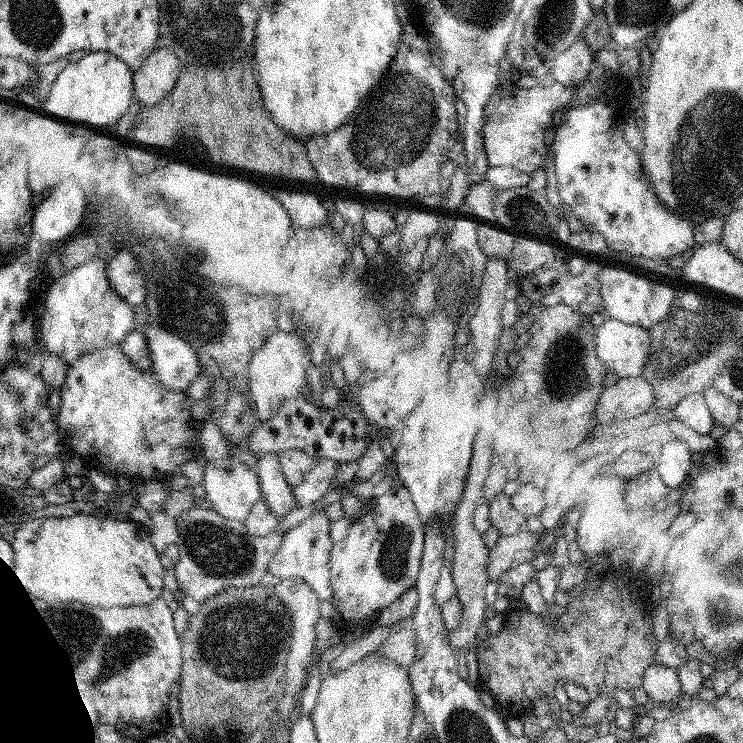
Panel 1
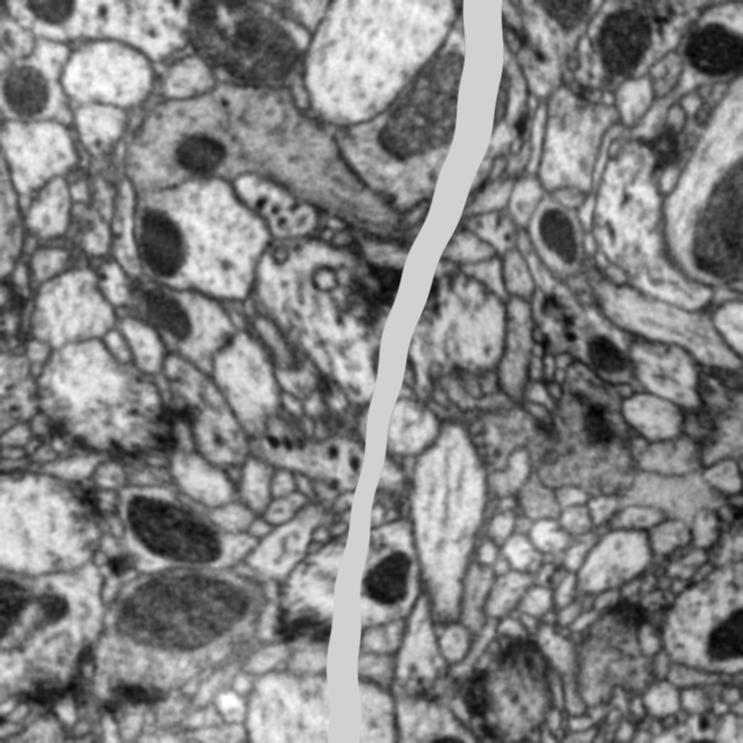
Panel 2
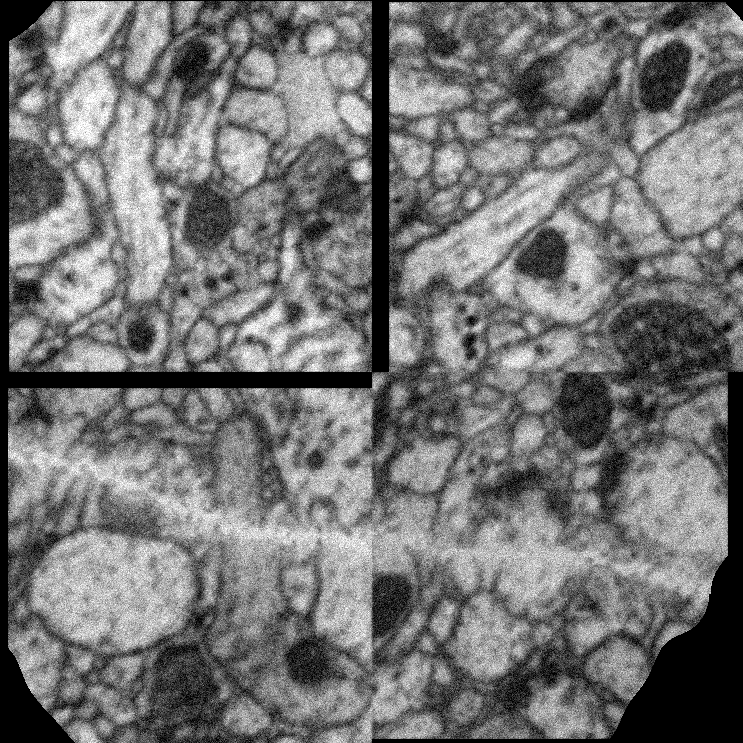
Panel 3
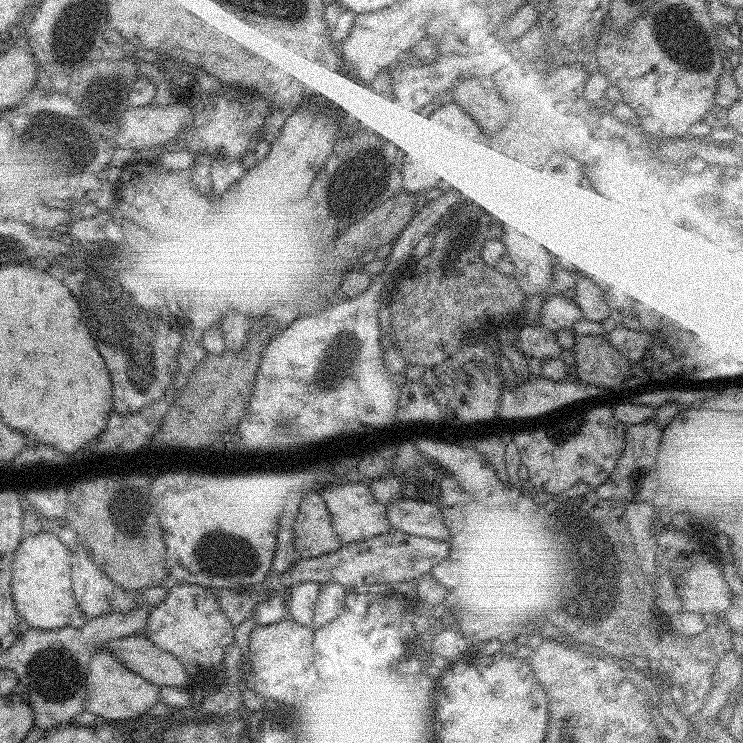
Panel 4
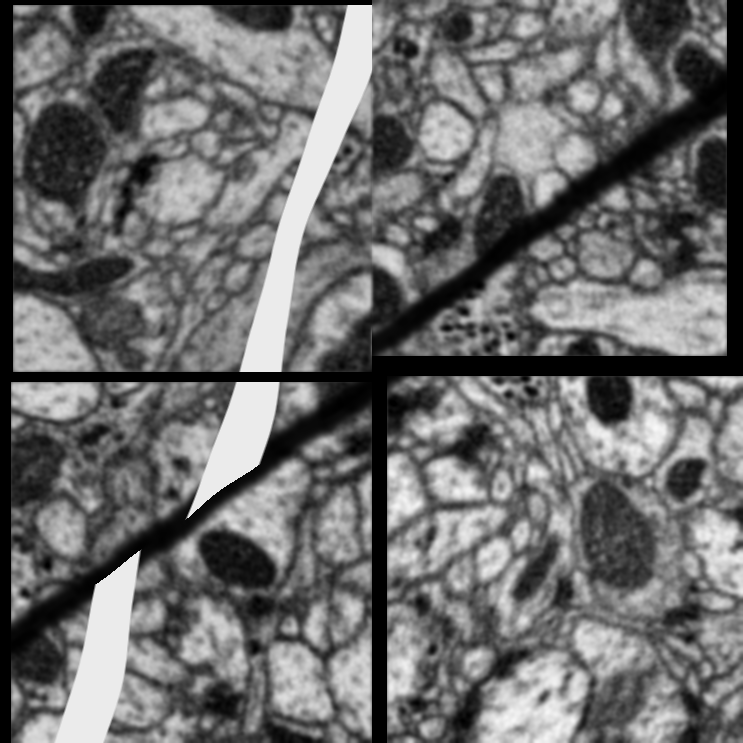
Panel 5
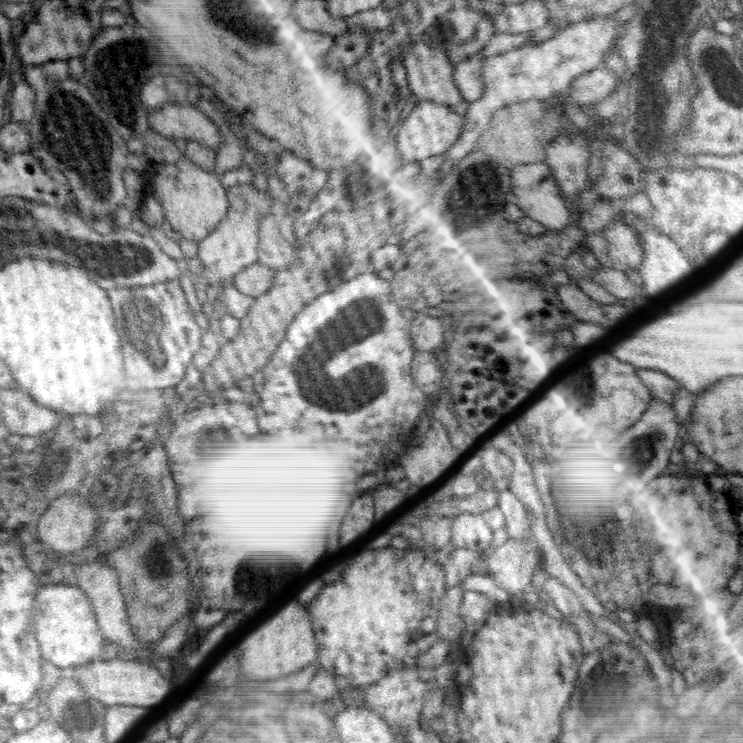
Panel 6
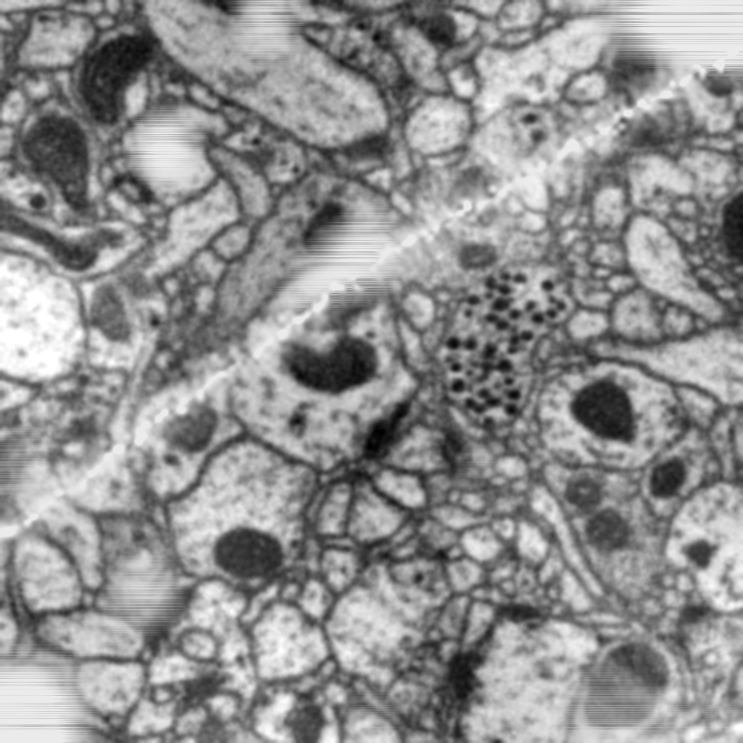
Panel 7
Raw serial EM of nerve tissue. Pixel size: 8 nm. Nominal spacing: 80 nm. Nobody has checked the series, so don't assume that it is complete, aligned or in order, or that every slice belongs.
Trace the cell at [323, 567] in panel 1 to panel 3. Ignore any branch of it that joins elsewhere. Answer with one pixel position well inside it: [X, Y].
[552, 350]

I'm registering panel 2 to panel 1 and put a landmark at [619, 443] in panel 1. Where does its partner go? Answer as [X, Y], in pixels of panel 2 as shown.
[652, 496]

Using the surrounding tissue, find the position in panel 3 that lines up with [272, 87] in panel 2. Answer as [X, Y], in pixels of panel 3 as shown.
[206, 654]

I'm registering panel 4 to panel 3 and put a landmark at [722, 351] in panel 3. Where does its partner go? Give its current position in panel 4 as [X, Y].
[612, 609]

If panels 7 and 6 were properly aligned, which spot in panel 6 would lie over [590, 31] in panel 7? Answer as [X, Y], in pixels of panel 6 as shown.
[611, 25]

